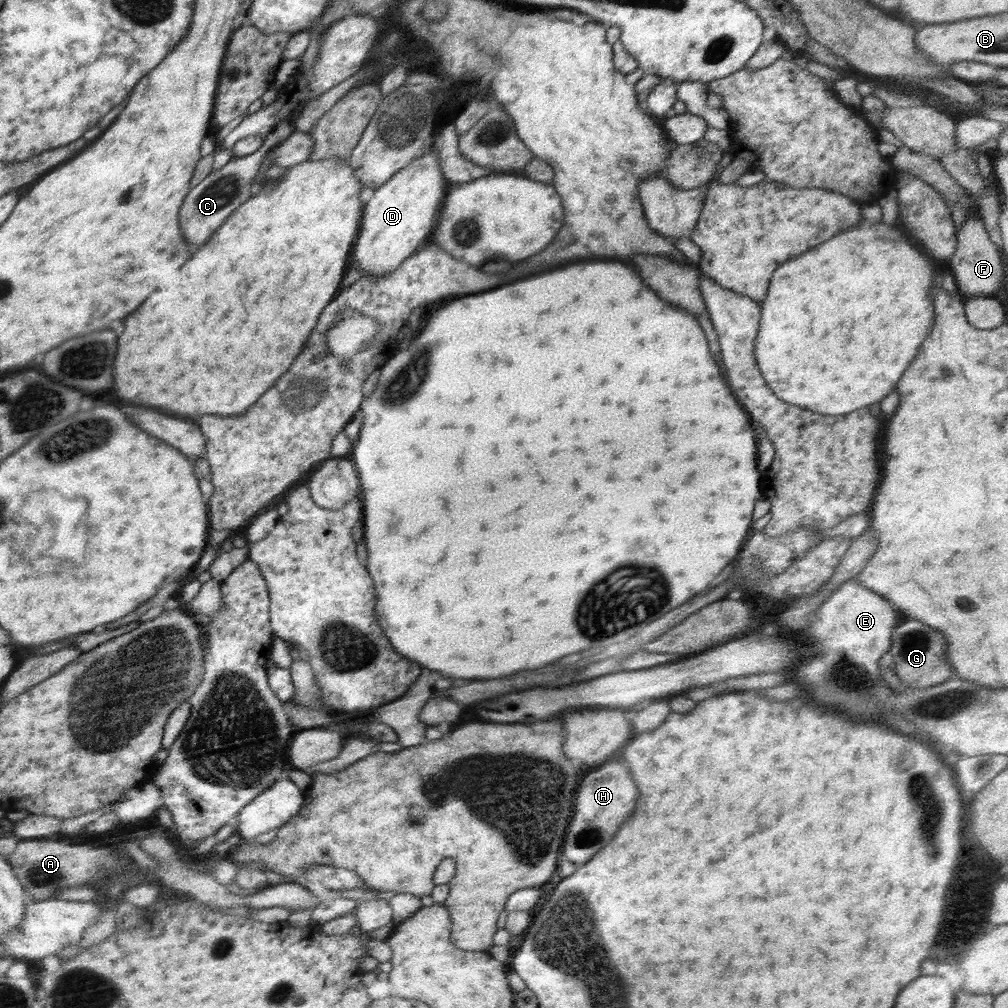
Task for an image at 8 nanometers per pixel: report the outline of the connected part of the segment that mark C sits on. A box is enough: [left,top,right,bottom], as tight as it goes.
[180,120,295,250]

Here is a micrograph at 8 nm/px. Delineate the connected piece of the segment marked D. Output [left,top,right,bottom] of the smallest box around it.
[350,142,448,277]

